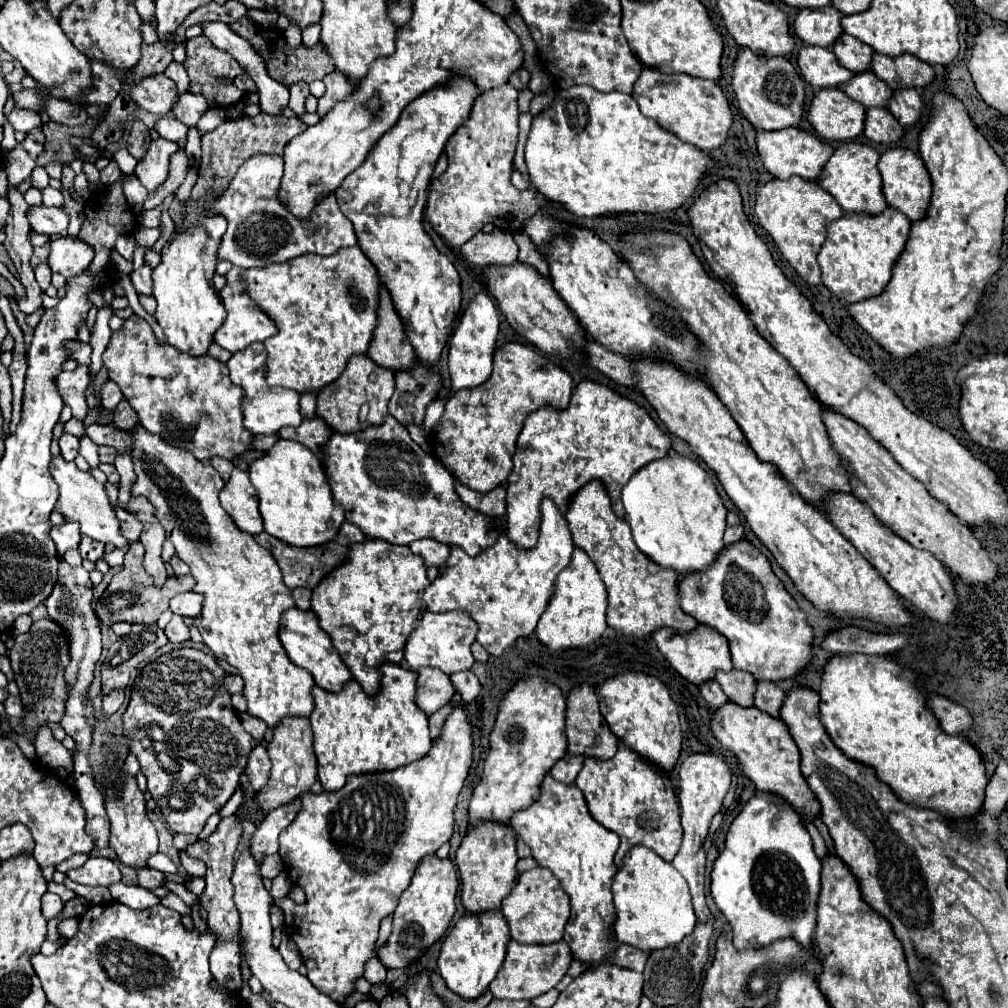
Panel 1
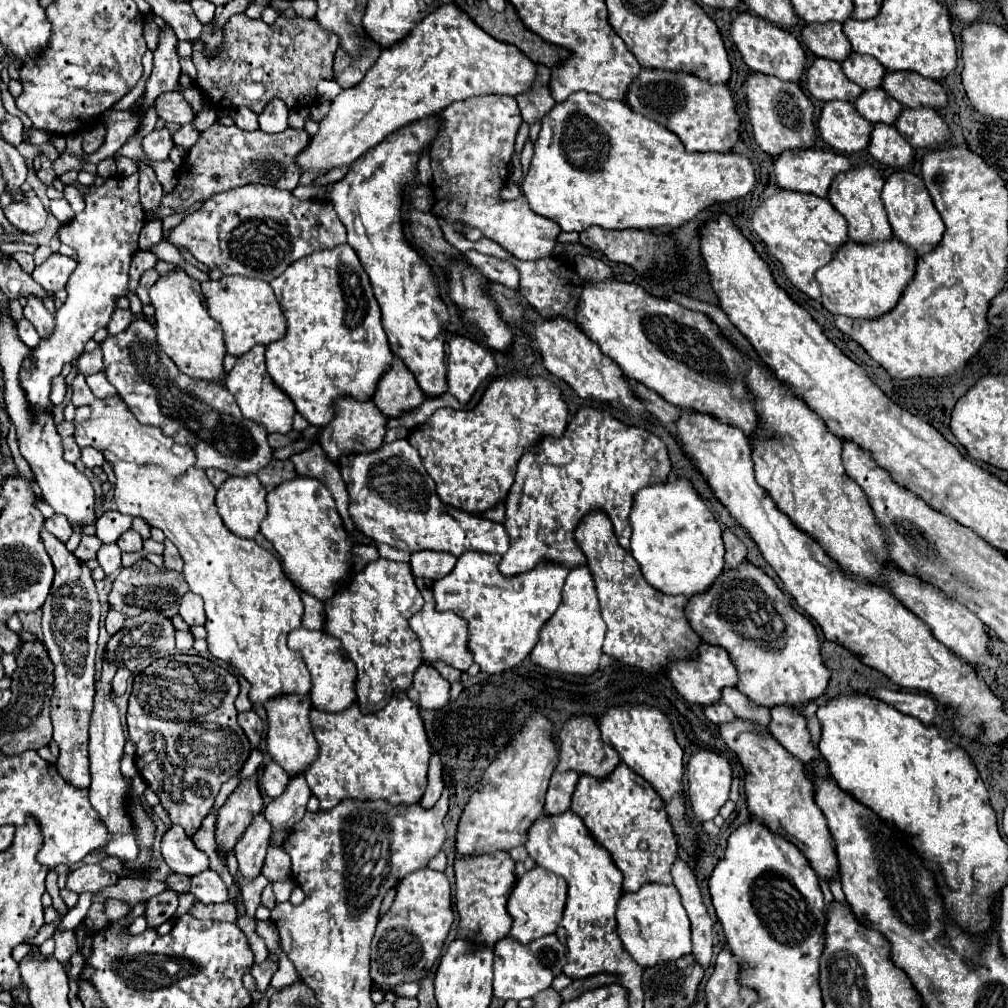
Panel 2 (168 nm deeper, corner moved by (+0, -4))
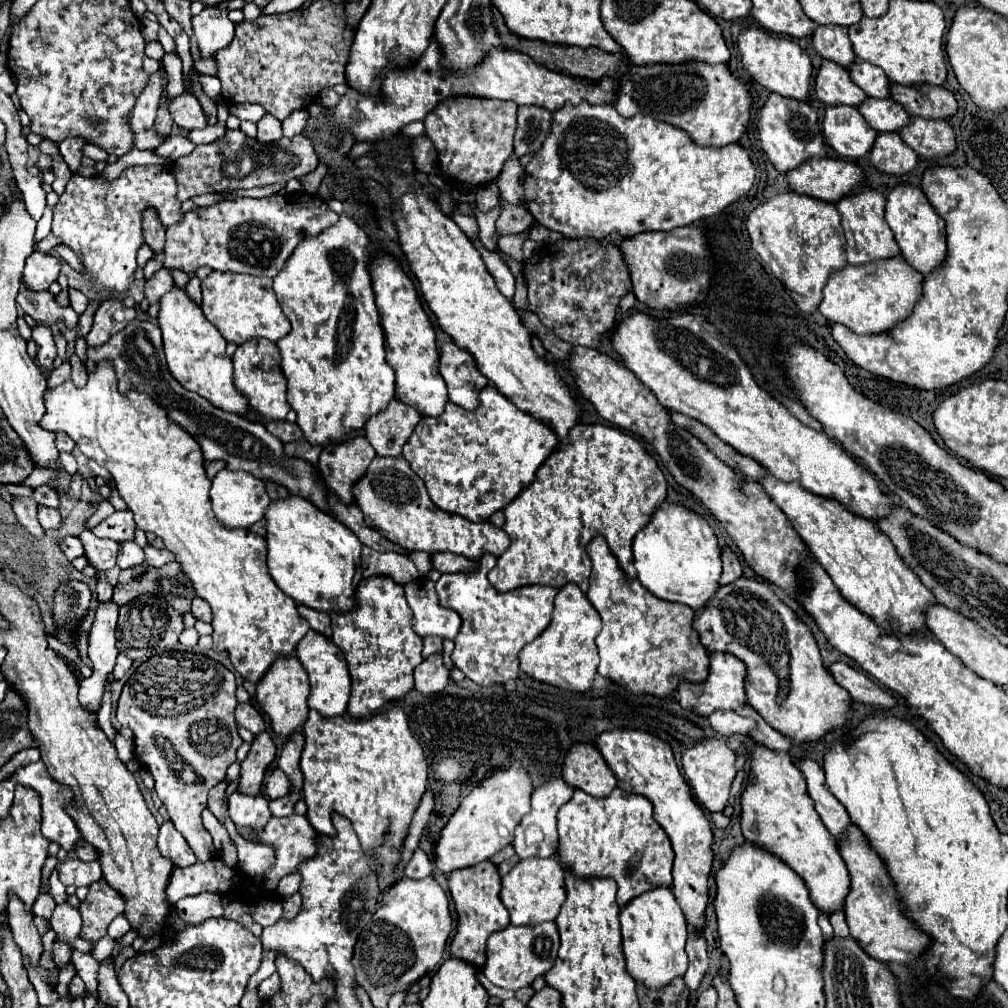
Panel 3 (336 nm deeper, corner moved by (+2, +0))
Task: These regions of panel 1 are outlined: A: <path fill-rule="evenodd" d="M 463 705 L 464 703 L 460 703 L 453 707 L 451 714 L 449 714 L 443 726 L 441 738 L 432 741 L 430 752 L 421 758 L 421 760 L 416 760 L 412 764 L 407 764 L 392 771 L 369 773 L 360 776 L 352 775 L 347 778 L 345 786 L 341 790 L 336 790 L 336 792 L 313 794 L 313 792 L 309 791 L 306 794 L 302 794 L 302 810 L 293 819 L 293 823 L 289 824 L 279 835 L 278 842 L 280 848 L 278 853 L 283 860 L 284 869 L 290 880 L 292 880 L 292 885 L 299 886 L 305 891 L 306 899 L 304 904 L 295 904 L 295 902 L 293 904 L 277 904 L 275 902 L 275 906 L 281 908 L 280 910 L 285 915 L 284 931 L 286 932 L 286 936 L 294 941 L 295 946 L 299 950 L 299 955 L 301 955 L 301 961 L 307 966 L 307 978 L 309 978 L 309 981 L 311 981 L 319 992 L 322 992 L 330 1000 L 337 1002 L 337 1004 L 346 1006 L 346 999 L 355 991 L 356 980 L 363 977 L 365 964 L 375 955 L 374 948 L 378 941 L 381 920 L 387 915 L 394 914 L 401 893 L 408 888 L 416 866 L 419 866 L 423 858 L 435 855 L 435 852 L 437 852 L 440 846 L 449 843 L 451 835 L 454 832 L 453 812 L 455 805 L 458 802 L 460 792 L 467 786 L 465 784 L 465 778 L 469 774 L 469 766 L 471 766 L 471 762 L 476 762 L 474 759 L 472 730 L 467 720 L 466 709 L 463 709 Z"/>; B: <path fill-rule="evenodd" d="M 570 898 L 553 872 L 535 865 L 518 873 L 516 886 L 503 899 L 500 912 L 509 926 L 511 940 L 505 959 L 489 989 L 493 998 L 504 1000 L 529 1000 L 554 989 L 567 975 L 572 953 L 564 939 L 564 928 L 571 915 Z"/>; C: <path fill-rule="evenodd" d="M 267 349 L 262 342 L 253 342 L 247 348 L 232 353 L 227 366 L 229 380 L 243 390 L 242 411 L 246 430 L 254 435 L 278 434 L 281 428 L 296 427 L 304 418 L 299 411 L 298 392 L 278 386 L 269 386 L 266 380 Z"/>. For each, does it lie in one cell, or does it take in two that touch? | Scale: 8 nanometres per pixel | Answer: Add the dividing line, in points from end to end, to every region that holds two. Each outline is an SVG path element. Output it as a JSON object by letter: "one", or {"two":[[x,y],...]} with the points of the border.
{"A":"one","B":{"two":[[511,939],[525,944],[546,943],[563,939]]},"C":"one"}

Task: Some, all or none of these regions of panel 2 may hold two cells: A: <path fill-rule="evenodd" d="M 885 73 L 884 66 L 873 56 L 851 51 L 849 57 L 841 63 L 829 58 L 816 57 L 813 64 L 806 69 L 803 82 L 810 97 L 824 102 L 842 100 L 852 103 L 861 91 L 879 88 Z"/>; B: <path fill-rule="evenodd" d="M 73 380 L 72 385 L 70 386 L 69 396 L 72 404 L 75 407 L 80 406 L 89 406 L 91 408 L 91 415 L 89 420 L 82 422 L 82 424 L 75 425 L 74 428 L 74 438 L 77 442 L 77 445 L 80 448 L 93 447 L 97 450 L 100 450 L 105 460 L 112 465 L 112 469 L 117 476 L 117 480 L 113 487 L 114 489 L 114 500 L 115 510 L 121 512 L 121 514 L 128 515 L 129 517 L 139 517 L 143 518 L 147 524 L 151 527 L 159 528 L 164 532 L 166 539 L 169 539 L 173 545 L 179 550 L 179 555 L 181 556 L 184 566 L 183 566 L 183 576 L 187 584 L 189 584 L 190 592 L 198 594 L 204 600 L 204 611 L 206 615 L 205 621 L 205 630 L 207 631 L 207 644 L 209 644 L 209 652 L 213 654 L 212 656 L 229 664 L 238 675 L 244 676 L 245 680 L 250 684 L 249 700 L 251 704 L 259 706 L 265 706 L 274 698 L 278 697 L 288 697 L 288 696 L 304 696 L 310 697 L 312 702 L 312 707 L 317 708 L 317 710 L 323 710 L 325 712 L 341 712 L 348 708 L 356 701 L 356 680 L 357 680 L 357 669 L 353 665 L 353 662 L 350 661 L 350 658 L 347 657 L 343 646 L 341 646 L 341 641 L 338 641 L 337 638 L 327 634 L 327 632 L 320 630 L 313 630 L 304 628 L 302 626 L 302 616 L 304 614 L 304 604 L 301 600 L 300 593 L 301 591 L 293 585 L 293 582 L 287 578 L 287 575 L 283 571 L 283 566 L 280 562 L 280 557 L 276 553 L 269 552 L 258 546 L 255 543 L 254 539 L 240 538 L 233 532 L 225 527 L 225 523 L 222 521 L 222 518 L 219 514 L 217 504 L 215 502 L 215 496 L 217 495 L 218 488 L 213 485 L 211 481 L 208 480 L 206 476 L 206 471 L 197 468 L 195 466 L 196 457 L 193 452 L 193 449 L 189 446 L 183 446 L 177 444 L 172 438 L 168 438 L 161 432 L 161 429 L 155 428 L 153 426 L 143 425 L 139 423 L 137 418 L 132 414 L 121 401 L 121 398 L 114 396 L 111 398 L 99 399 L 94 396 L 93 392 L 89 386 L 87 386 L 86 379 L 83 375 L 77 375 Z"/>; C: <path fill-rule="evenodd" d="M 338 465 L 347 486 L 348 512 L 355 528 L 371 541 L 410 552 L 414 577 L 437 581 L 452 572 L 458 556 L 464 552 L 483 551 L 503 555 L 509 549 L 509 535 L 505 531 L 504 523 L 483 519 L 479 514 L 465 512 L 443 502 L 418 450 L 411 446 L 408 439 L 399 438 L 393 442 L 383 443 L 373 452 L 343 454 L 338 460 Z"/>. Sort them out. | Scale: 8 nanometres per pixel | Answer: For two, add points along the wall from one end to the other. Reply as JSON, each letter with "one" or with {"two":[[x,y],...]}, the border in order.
{"A":{"two":[[841,63],[842,71],[863,89]]},"B":{"two":[[301,625],[287,636],[286,643],[301,656],[310,676],[309,695]]},"C":{"two":[[410,553],[418,549],[432,549],[448,551],[457,557]]}}

